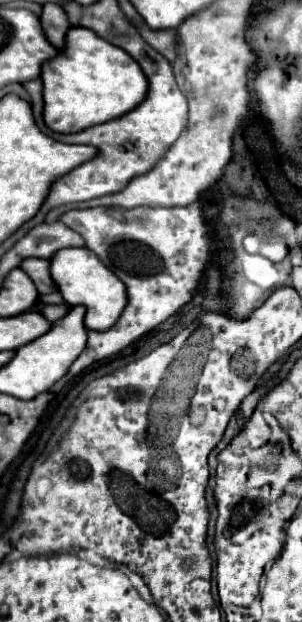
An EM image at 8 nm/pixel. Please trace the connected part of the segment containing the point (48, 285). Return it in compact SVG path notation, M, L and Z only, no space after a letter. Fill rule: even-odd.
M28 258L20 264L20 268L34 280L34 284L36 284L36 288L42 296L58 292L58 286L56 286L56 282L52 280L52 274L50 274L50 260Z

